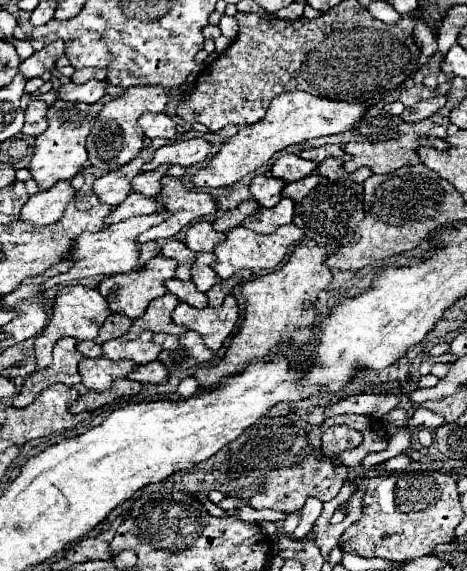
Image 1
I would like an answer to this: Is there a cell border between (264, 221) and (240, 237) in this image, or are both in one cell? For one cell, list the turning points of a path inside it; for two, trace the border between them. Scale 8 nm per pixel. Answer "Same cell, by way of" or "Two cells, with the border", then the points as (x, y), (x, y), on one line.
Two cells, with the border (243, 226), (246, 226), (248, 229), (251, 229), (252, 231), (256, 231), (256, 233), (270, 234), (274, 231), (279, 230), (280, 227), (293, 224)

